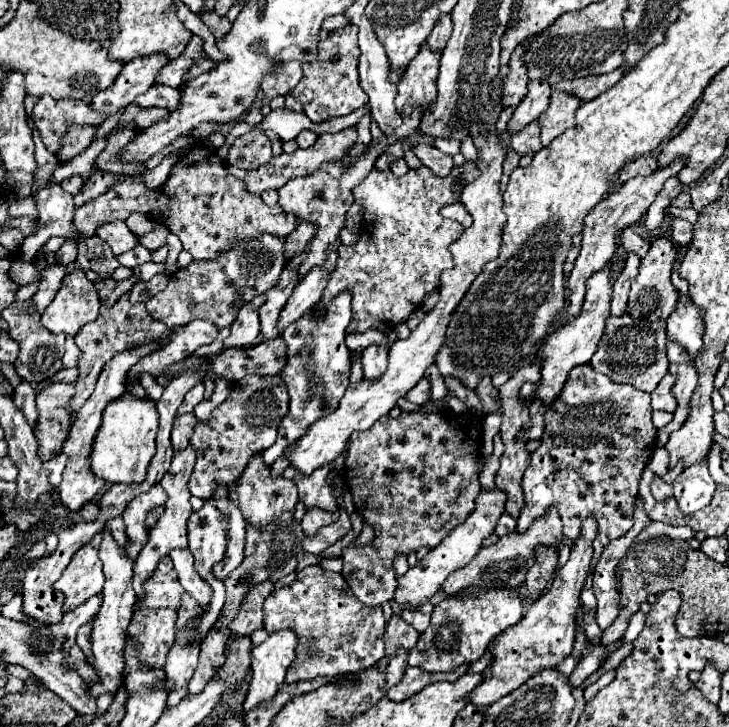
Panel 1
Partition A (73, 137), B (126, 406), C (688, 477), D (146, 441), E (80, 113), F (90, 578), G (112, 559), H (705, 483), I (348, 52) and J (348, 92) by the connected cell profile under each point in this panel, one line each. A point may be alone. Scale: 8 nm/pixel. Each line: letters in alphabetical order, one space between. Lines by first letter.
A
B D
C H
E
F
G
I J

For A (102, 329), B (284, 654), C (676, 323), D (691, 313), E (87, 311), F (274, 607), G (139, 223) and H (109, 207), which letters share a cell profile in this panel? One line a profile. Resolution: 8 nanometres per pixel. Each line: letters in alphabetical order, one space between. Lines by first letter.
A
B
C D
E
F
G
H

